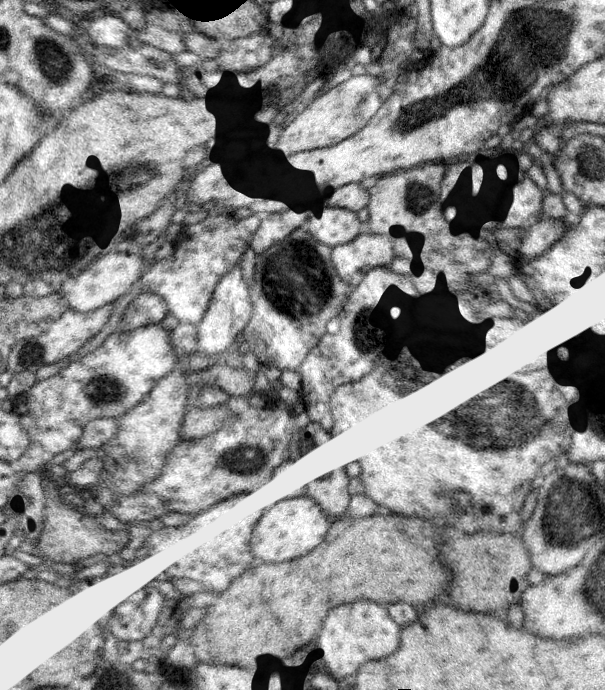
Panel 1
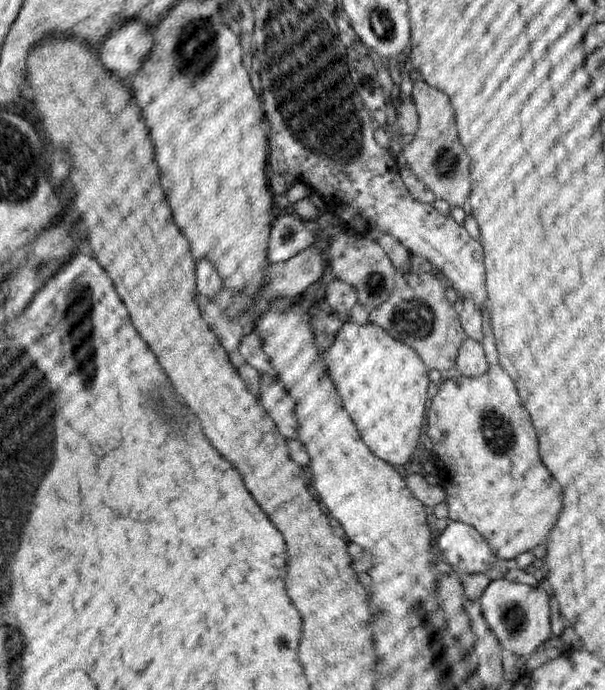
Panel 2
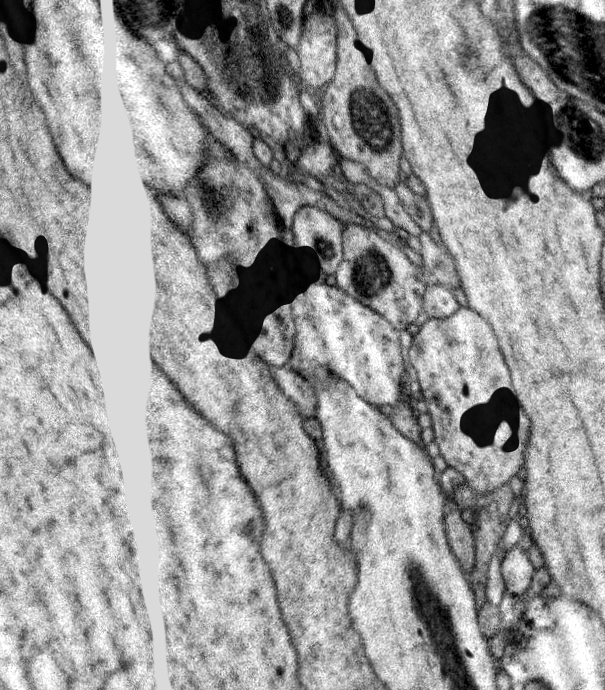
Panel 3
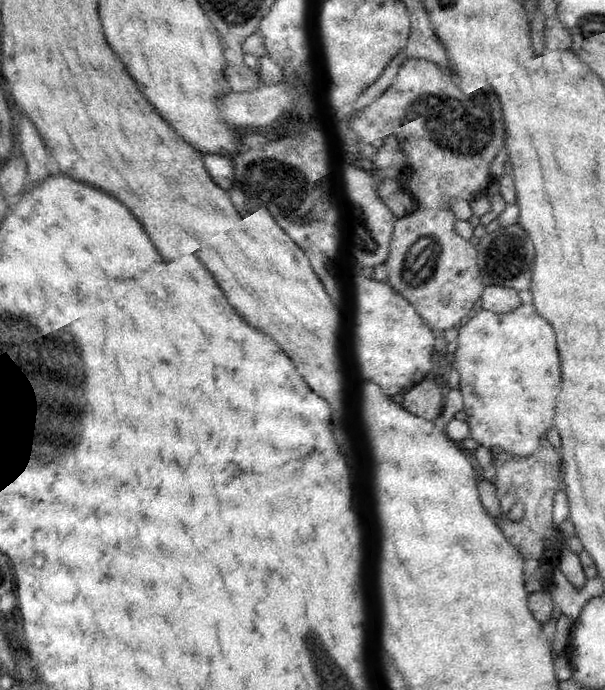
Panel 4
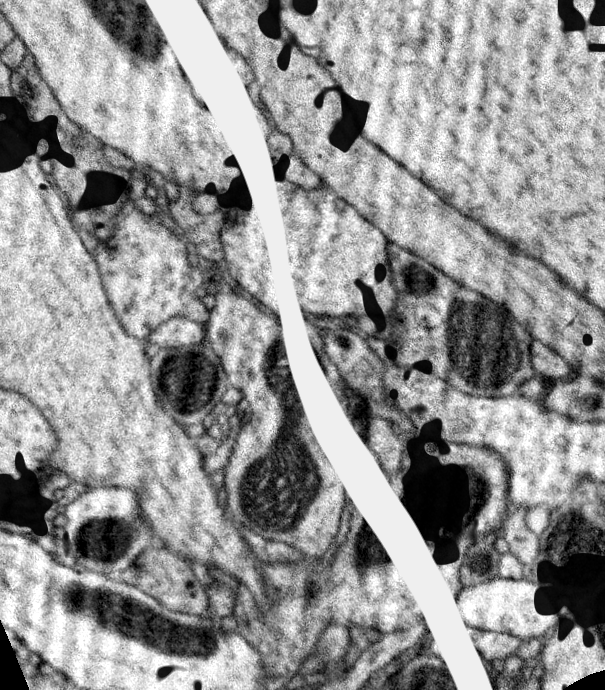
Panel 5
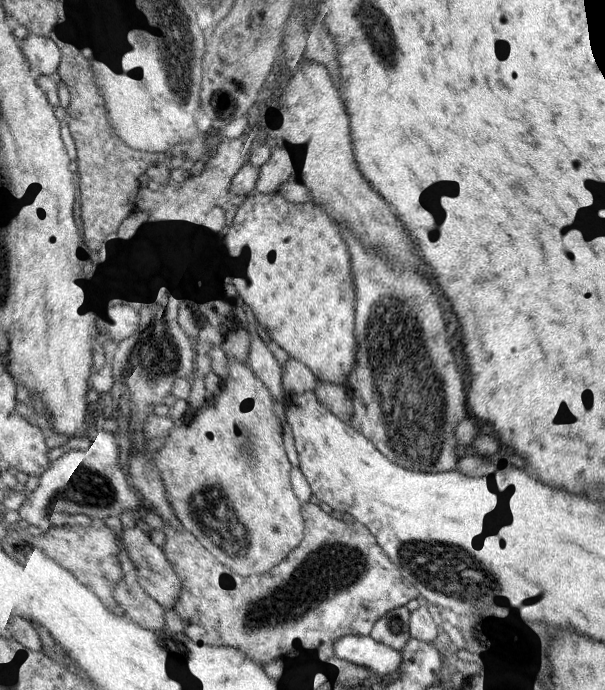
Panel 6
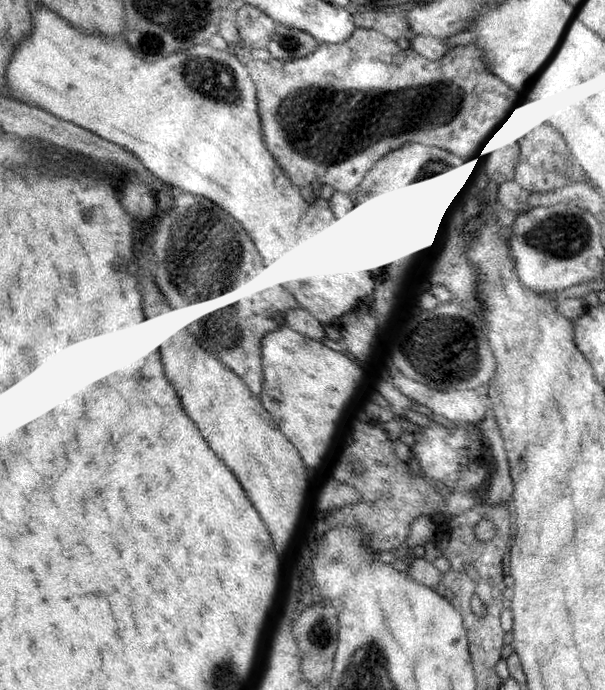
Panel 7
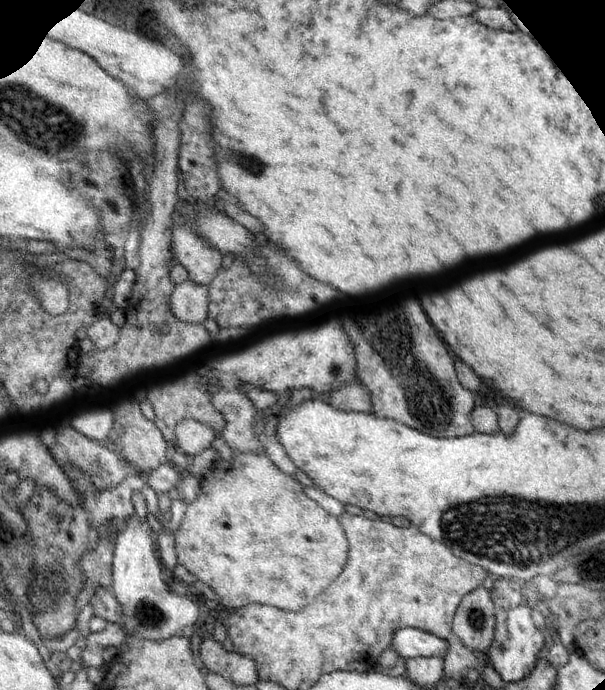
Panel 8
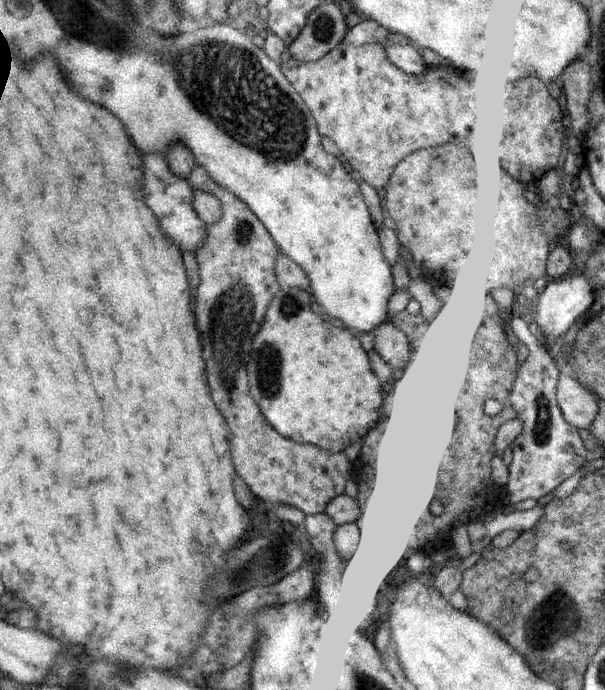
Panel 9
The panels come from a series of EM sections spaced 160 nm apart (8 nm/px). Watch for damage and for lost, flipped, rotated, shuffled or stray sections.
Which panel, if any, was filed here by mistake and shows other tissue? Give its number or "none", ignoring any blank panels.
1

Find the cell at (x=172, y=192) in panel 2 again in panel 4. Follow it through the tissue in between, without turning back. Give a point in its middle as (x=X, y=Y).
(x=150, y=18)

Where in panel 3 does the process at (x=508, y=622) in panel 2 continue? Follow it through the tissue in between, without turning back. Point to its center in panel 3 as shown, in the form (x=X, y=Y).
(x=517, y=572)

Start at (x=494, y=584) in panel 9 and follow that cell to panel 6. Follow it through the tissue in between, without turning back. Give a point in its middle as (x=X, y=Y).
(x=108, y=169)

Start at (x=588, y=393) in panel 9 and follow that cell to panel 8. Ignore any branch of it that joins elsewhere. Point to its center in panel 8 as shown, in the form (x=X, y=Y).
(x=94, y=421)

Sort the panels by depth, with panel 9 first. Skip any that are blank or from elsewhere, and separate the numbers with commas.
9, 8, 6, 7, 5, 4, 3, 2

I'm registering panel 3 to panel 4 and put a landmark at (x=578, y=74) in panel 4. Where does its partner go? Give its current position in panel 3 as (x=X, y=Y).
(x=488, y=79)

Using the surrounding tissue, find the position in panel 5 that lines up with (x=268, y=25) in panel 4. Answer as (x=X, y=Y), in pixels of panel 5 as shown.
(x=537, y=513)

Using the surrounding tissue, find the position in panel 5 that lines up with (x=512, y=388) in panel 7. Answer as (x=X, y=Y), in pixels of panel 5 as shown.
(x=127, y=368)

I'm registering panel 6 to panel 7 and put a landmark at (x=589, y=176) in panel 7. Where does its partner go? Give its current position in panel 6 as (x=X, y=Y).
(x=58, y=554)

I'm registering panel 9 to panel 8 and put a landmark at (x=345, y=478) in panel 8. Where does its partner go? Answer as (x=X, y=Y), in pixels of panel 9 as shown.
(x=349, y=228)

